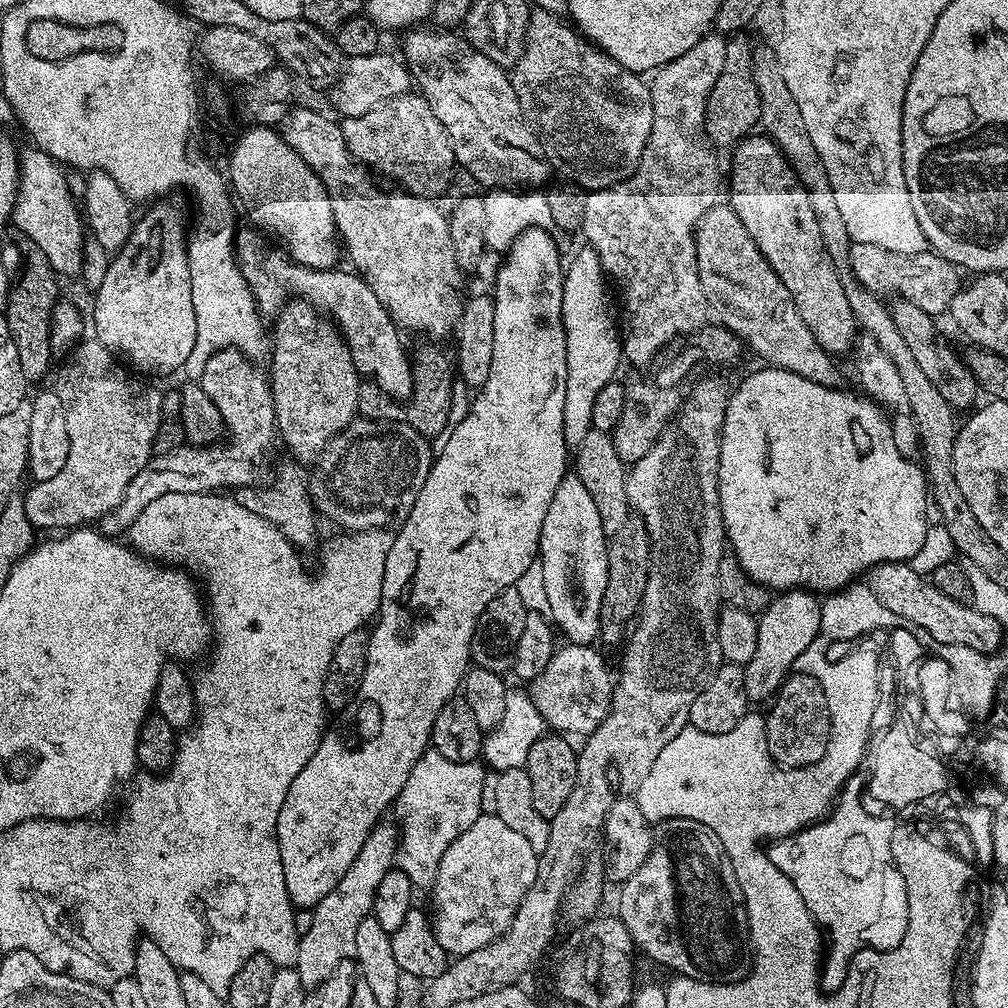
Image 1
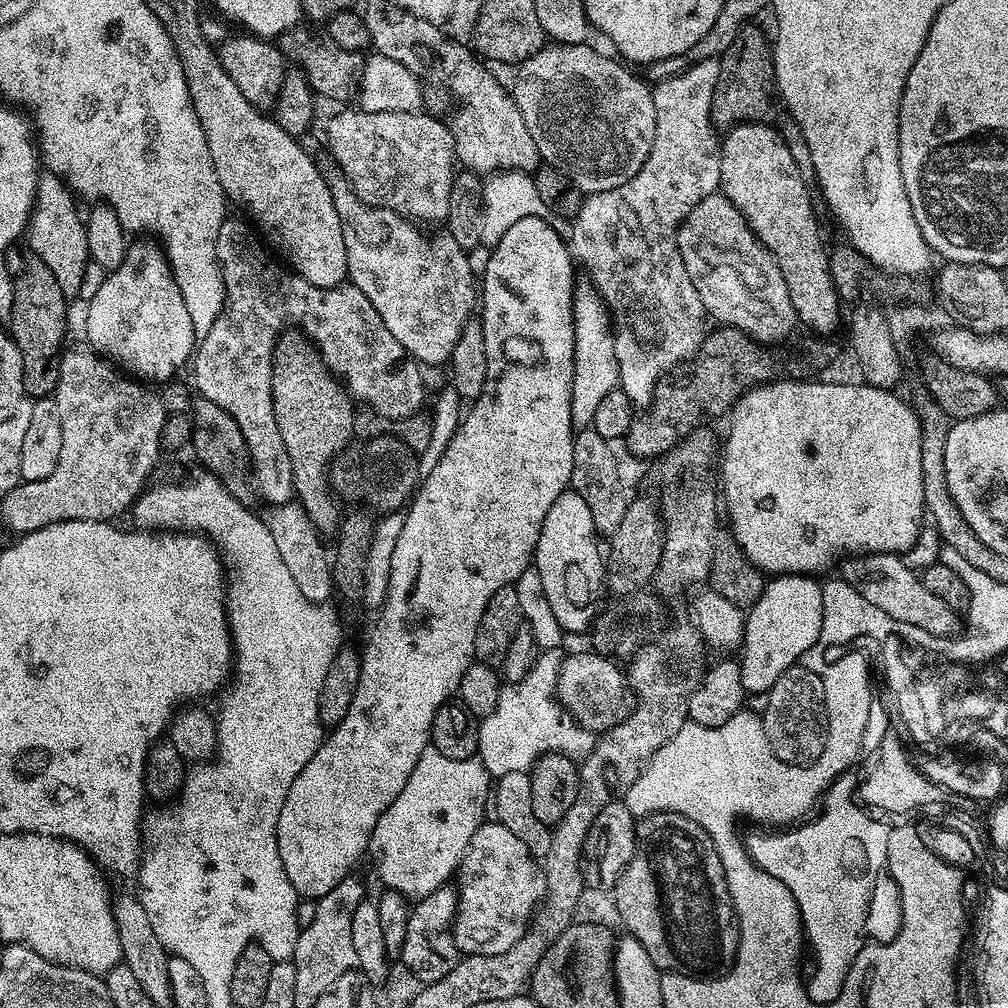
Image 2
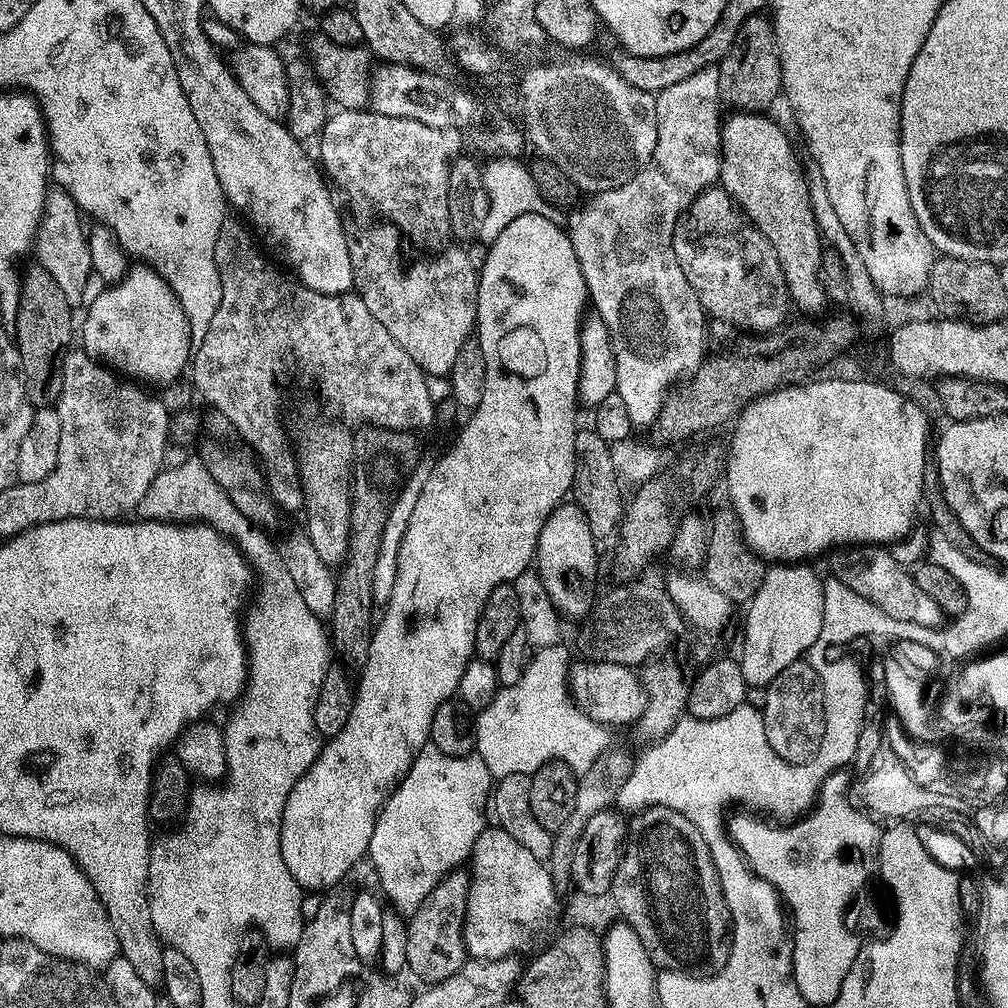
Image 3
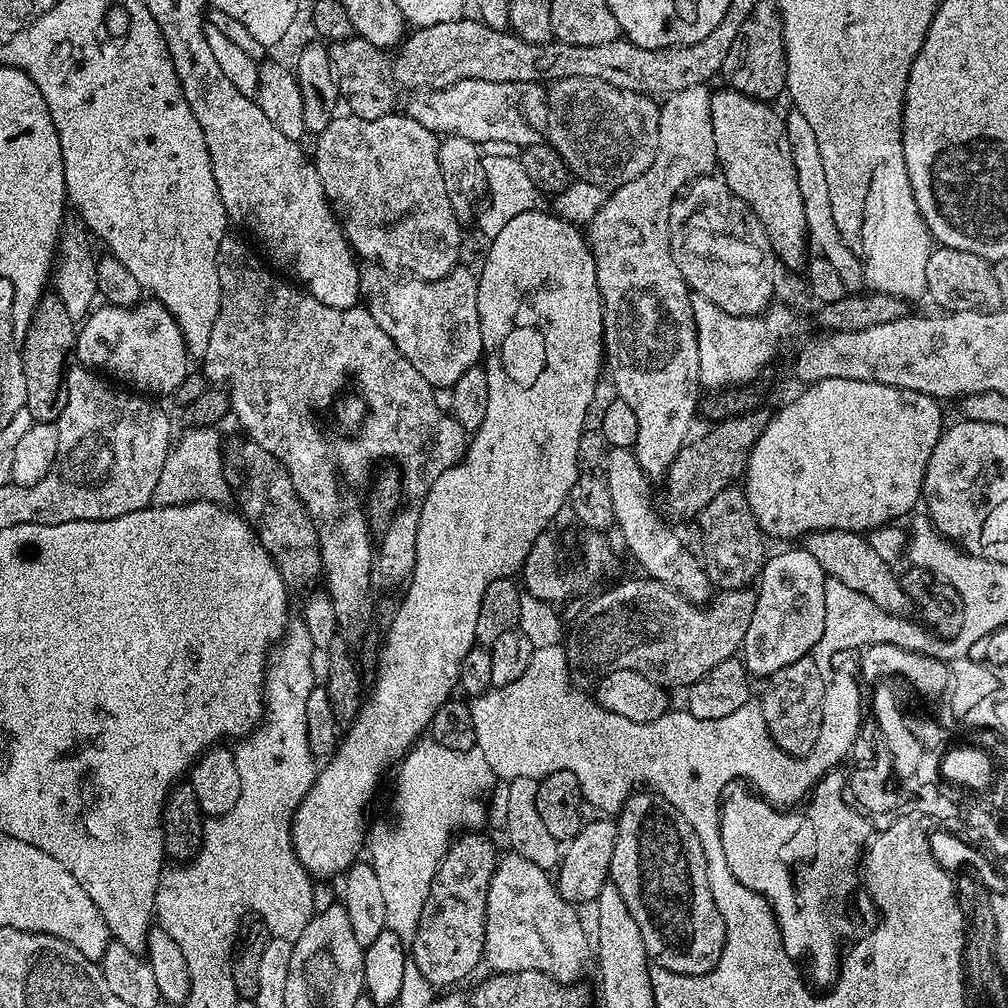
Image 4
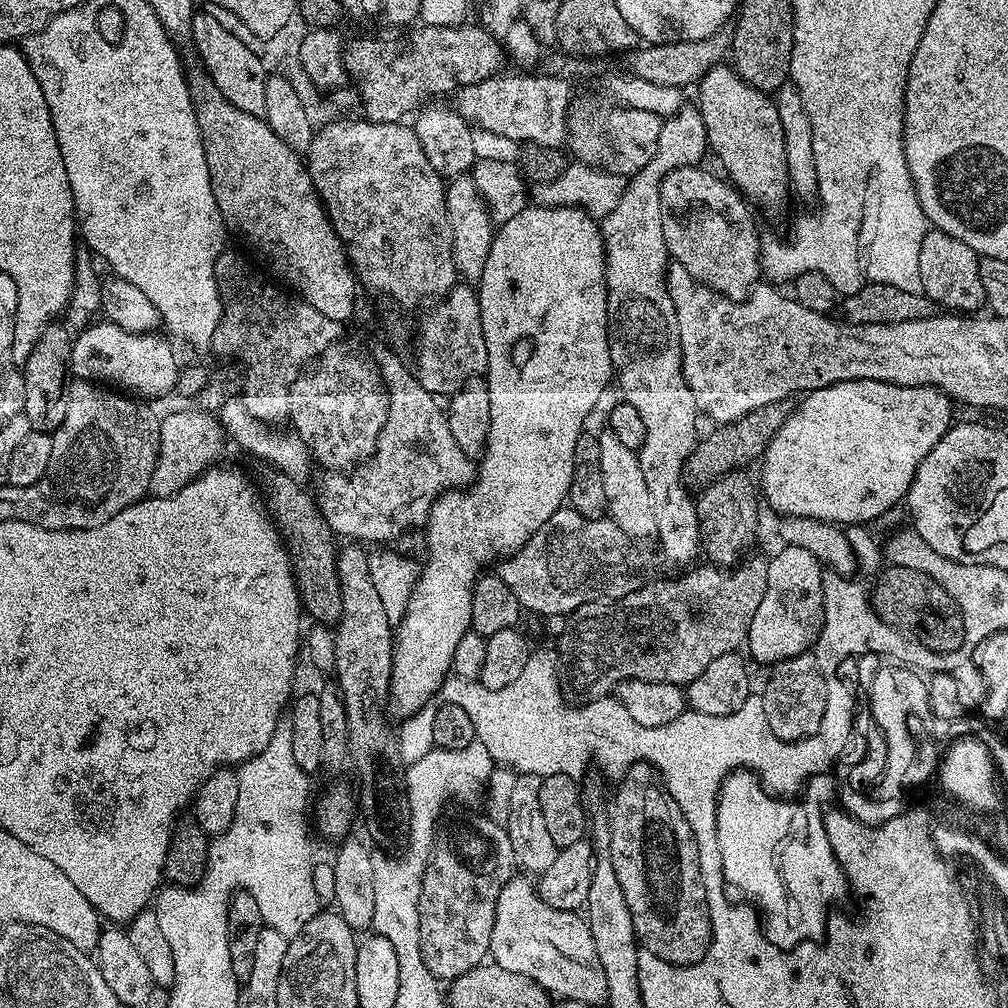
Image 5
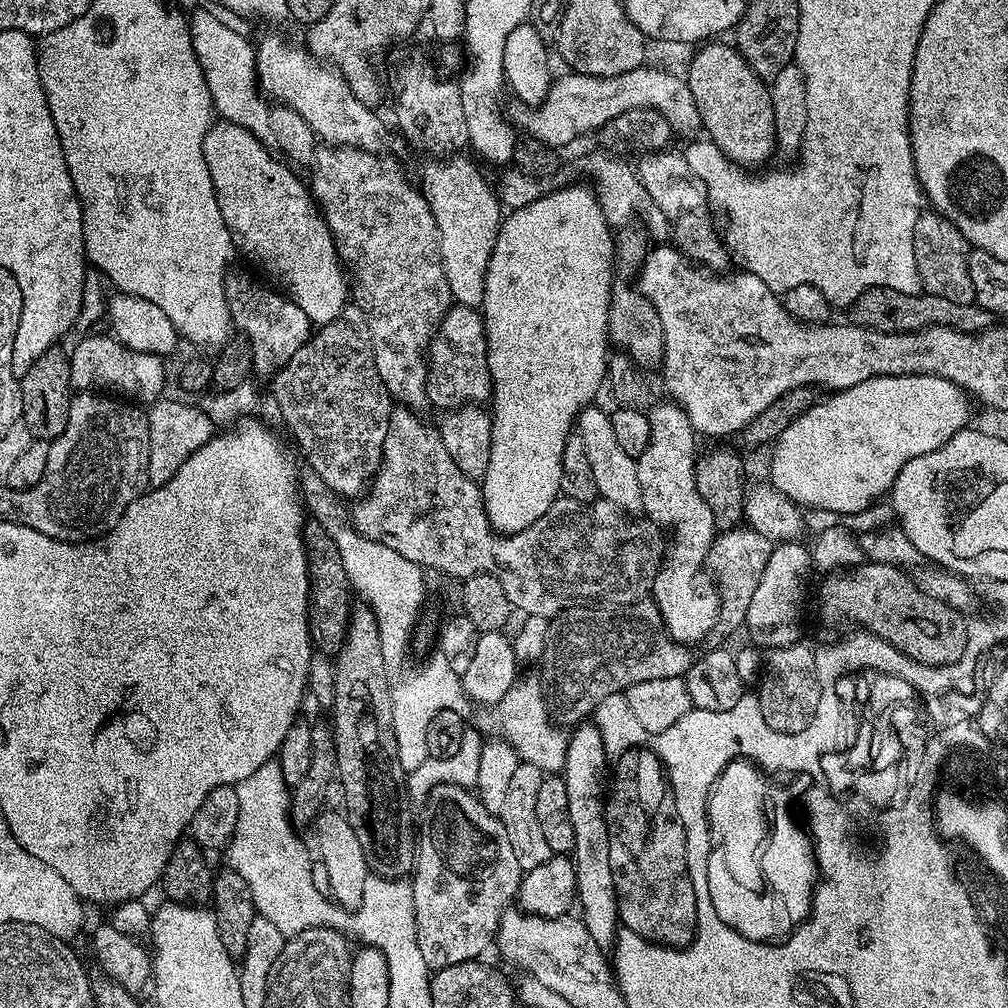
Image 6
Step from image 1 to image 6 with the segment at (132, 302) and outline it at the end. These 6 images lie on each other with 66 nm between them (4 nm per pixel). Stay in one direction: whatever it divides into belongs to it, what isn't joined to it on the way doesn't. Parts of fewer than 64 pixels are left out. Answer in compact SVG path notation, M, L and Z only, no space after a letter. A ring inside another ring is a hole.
M88 334L70 348L70 382L76 392L103 390L108 394L123 394L129 401L152 400L156 402L165 395L165 361L153 352L139 352L127 348L111 335ZM120 392L125 392L120 393ZM164 392L164 393L163 393ZM128 395L128 396L127 396Z

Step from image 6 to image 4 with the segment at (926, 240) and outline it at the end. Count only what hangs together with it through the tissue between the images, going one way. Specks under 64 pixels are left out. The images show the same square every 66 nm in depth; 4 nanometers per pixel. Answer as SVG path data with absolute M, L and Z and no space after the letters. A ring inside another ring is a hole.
M933 247L930 258L926 258L924 286L927 299L932 299L940 307L937 309L944 312L995 312L1002 305L992 264L966 250Z

